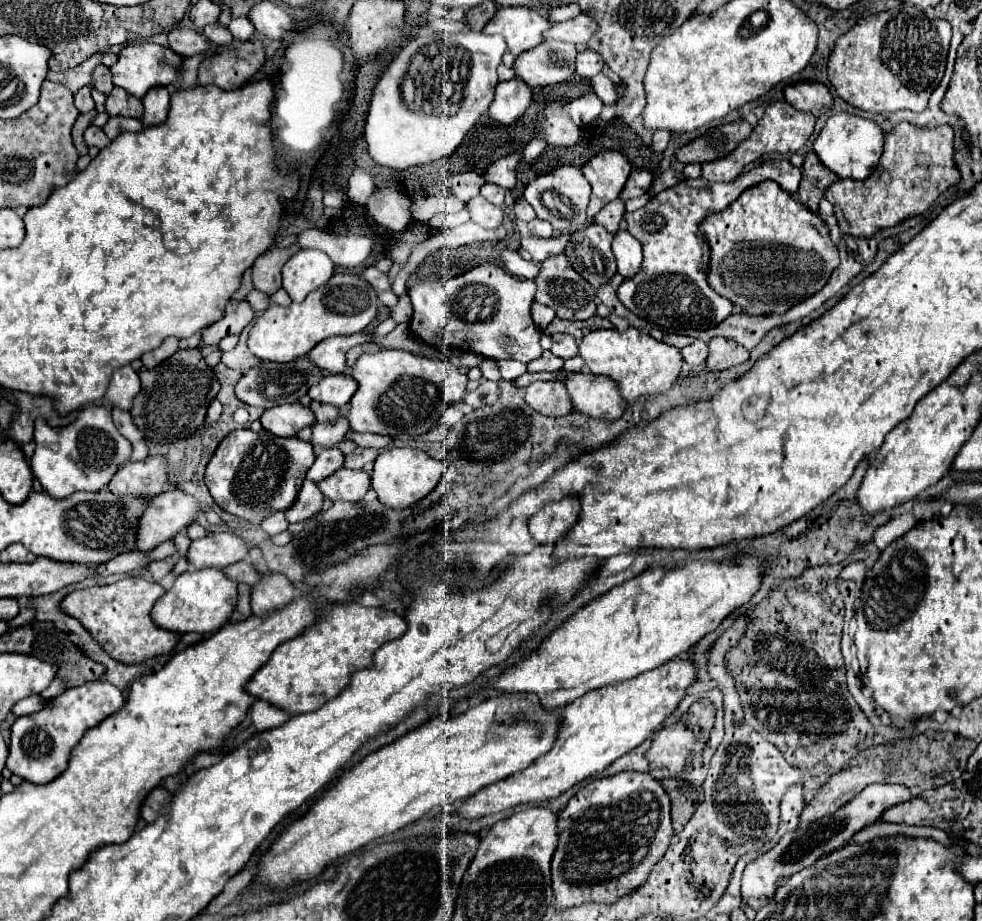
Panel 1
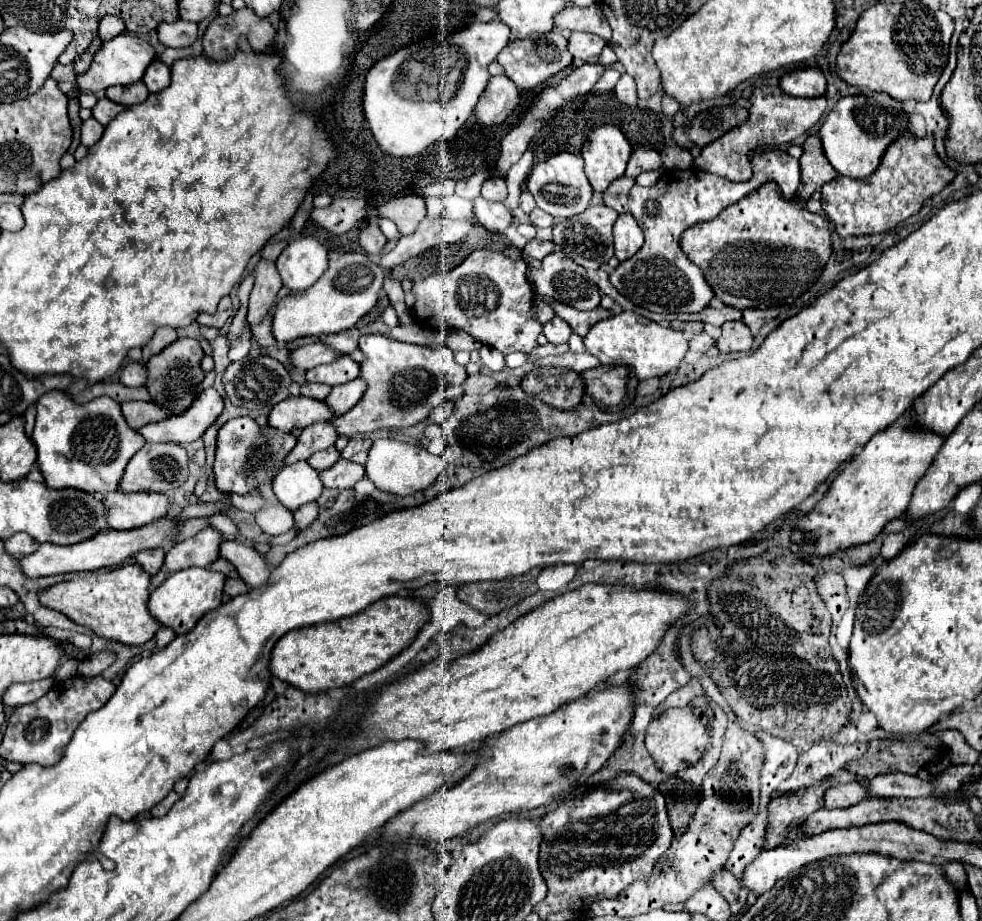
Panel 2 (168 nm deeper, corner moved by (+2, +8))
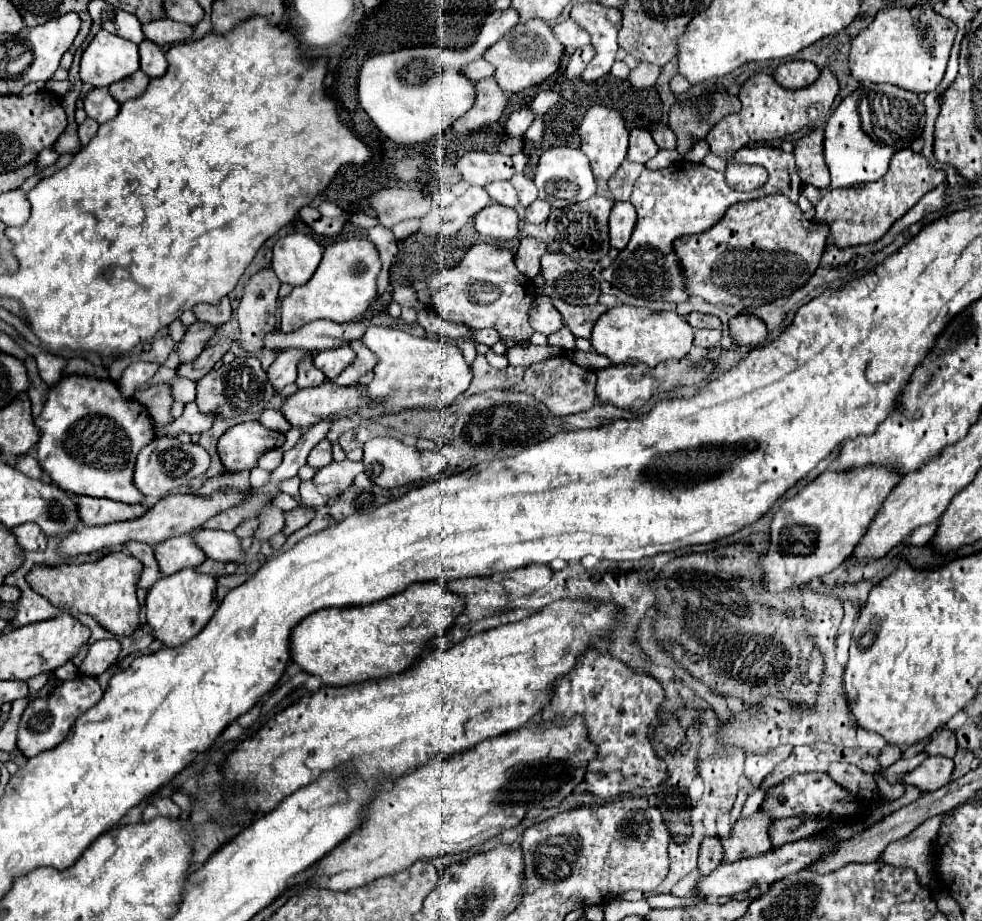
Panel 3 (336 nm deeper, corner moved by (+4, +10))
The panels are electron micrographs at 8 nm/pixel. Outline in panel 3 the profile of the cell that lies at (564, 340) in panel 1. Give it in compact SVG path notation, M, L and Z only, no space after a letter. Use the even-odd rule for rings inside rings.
M538 297L532 303L530 325L534 327L534 331L544 335L552 335L554 331L560 331L564 327L562 317L558 315L558 309L550 303L550 299L542 299L542 297Z

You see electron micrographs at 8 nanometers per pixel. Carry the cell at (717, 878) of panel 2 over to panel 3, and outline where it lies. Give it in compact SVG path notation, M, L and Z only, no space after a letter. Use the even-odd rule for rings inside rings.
M704 839L702 849L700 849L700 857L698 857L698 871L702 875L708 875L710 871L714 871L714 867L720 867L720 863L724 861L724 849L720 845L718 839Z

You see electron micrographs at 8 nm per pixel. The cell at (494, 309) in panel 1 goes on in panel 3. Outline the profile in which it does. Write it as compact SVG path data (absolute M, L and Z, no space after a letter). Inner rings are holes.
M478 243L470 247L468 255L452 269L436 271L428 279L430 309L442 319L462 323L470 329L496 329L508 349L530 341L534 329L528 323L530 303L536 299L534 281L522 275L514 263L514 255L498 245Z

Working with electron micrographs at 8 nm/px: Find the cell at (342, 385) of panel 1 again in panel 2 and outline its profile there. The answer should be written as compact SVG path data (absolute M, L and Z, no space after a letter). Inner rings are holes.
M340 355L332 363L318 365L306 373L306 381L312 383L326 383L330 387L342 385L346 381L356 379L360 373L360 365L350 355Z

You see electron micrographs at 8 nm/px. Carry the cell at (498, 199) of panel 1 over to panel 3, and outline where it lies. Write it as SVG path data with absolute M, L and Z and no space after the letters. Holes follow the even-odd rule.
M494 181L490 185L484 187L488 191L488 195L492 197L492 201L500 203L500 205L506 205L506 207L516 207L518 203L518 197L516 197L516 191L512 187L510 181Z

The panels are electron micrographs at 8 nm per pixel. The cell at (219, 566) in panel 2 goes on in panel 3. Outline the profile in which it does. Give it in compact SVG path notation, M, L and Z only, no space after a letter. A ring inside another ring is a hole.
M206 559L200 567L196 567L196 571L200 573L208 573L212 577L220 577L220 575L232 575L236 571L238 565L234 563L218 563L218 561L212 561L212 559Z

